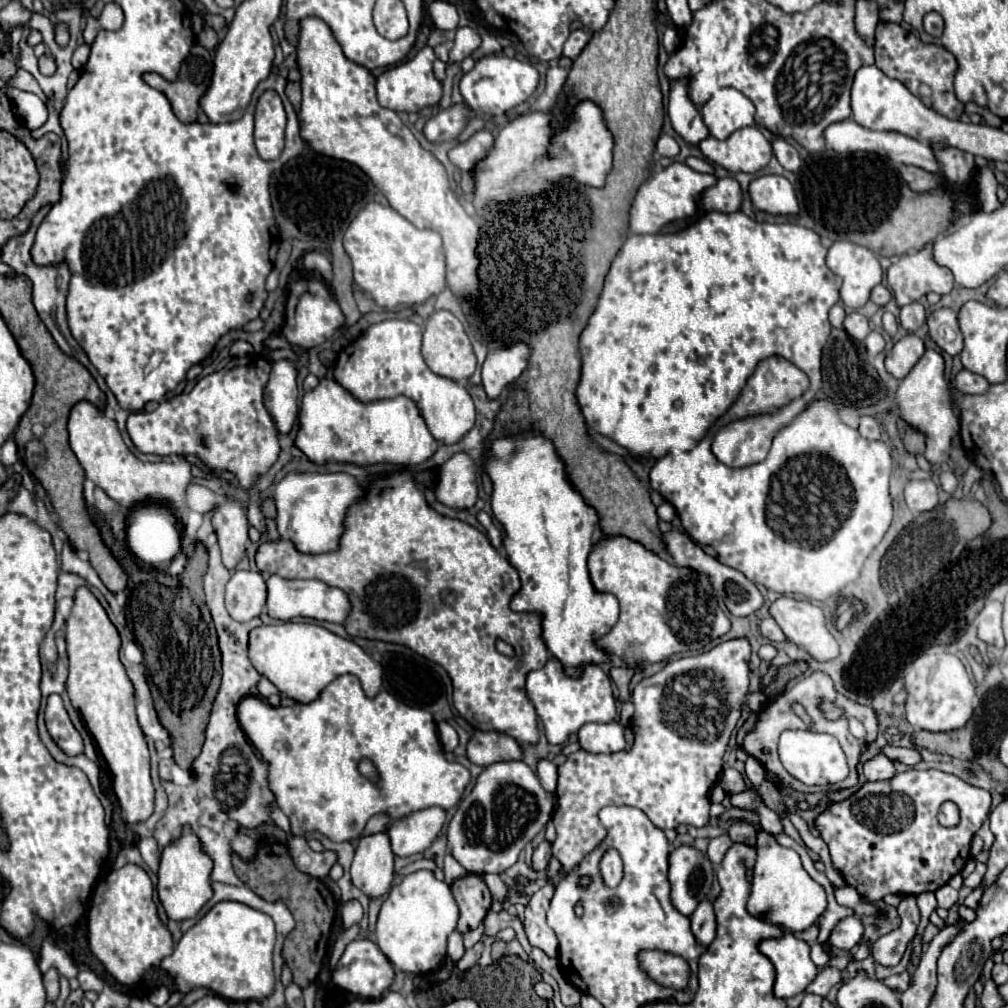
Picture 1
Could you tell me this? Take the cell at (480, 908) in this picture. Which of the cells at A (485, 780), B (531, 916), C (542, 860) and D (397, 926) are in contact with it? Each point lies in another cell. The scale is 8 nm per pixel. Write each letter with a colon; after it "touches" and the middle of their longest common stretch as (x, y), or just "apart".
A: touches (475, 873)
B: apart
C: apart
D: touches (457, 905)

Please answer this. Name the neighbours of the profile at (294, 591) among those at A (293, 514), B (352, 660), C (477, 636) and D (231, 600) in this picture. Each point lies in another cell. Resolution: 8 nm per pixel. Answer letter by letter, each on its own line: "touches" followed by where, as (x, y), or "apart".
A: apart
B: touches (281, 621)
C: touches (324, 583)
D: touches (266, 595)

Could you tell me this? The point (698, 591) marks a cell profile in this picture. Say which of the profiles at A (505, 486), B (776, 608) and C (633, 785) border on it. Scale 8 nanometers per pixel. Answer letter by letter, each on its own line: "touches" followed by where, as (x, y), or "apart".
A: touches (601, 592)
B: apart
C: touches (703, 651)

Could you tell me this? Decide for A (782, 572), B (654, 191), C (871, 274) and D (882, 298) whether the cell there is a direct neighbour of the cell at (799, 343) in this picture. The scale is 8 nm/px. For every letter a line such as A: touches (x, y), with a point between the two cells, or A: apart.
A: touches (769, 445)
B: touches (643, 233)
C: touches (826, 264)
D: apart

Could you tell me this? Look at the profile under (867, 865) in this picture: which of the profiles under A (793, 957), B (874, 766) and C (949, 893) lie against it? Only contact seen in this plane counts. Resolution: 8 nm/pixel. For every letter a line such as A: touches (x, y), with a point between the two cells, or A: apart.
A: apart
B: touches (883, 780)
C: touches (940, 886)

